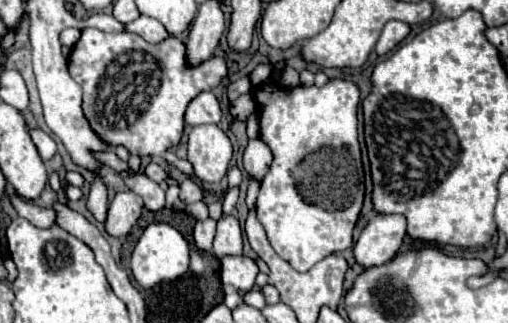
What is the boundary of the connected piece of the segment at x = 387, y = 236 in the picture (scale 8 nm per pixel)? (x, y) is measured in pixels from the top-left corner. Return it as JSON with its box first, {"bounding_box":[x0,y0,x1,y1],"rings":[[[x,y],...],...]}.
{"bounding_box":[353,214,407,268],"rings":[[[377,214],[361,232],[353,252],[363,268],[389,262],[407,234],[407,220],[401,214]]]}

